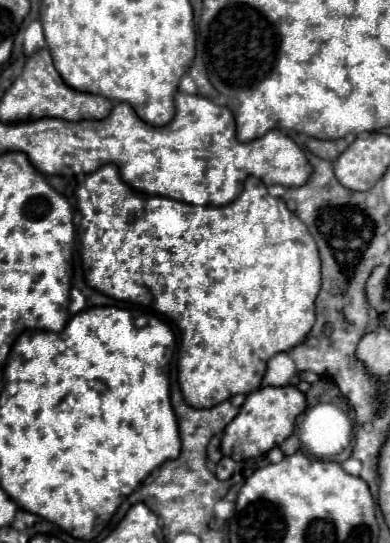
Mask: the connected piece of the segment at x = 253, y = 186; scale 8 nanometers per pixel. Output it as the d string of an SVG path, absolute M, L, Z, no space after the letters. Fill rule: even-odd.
M108 164L86 176L86 180L78 185L76 200L78 200L78 210L82 216L82 222L76 231L78 231L77 238L82 242L82 266L84 266L84 276L86 276L88 286L92 286L94 290L114 300L126 300L126 302L148 306L156 310L158 314L166 316L172 324L176 324L176 328L180 330L178 382L180 382L180 390L184 394L186 404L190 404L192 408L212 408L224 400L230 400L236 394L248 394L256 386L260 388L262 378L266 374L268 360L280 352L288 352L294 346L302 344L310 328L314 326L314 320L316 320L314 302L320 292L320 258L318 258L316 242L308 234L308 228L304 226L304 222L300 222L300 218L286 208L282 198L270 196L266 186L258 182L258 178L248 176L244 182L242 194L226 206L210 206L210 204L194 206L194 204L178 202L164 196L138 196L128 184L120 180L116 166ZM130 214L136 214L134 222L130 222Z

